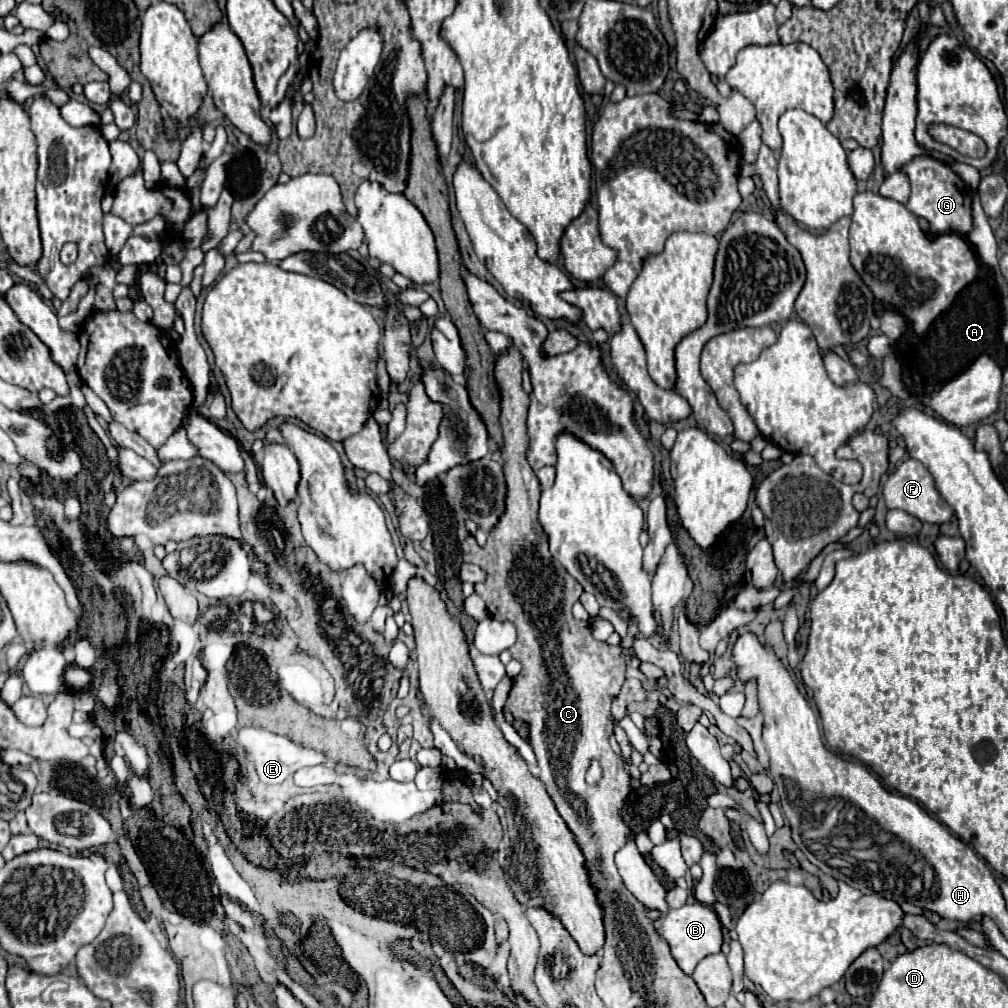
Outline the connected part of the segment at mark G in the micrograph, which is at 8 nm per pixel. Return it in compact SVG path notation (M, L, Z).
M922 156L914 158L910 164L902 168L912 184L912 194L910 202L906 208L914 212L916 216L922 216L930 222L930 232L932 234L960 234L966 236L972 230L972 192L970 188L962 182L960 176L956 176L946 164Z

